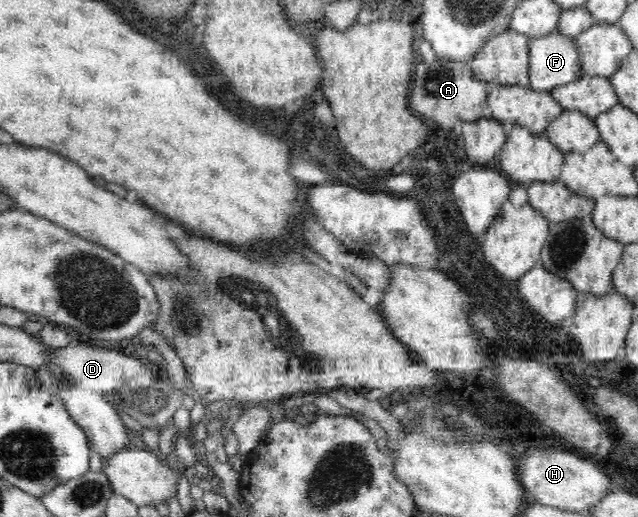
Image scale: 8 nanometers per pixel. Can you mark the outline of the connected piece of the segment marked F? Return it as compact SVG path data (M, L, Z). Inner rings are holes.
M554 29L546 35L531 38L529 86L548 91L566 85L584 74L575 38Z

